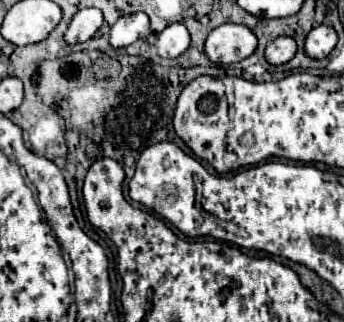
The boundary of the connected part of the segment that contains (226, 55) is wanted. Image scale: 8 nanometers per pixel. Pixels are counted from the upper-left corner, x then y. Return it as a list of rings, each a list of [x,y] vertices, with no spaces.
[[[225,24],[215,28],[207,42],[205,52],[215,64],[231,64],[251,56],[257,48],[257,36],[247,26]]]

